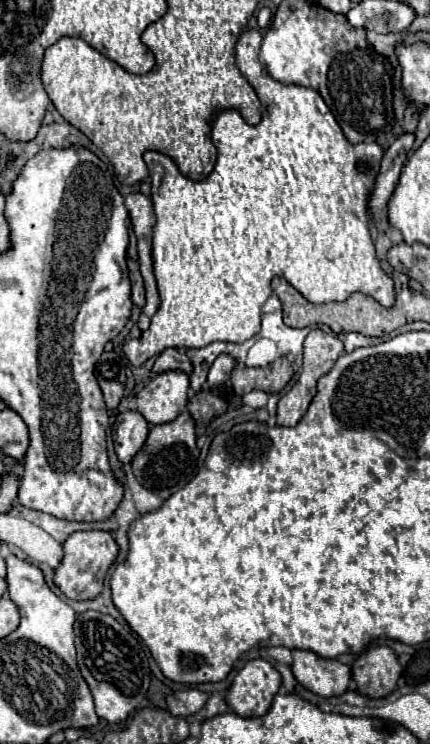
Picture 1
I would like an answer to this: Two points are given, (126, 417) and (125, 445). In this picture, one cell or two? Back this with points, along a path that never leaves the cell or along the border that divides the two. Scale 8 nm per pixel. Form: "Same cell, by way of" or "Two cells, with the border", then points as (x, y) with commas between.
Same cell, by way of (125, 429)

